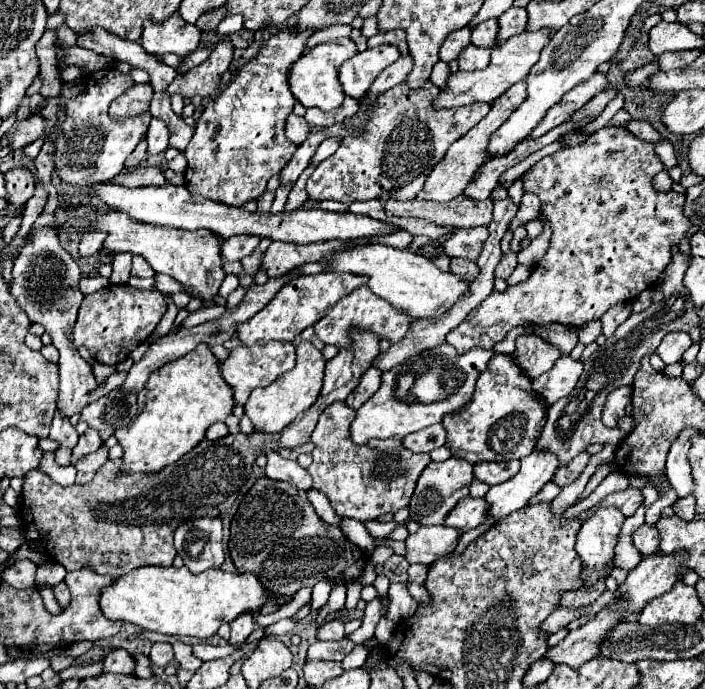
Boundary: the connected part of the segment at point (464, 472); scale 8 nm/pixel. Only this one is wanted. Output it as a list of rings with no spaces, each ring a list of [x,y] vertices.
[[[449,457],[447,461],[431,461],[427,469],[421,473],[415,493],[411,497],[411,519],[421,525],[441,525],[447,513],[455,507],[455,503],[469,495],[469,485],[473,481],[473,465],[459,457]]]

